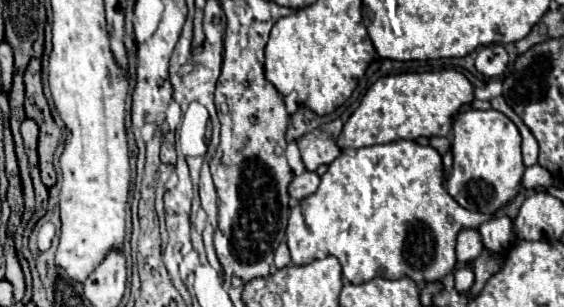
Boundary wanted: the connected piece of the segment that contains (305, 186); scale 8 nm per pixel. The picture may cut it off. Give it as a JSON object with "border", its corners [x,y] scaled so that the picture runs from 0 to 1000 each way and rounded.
{"border":[[[539,557],[535,570],[525,570],[518,583],[518,596],[511,603],[511,629],[514,642],[521,648],[539,648],[546,635],[553,635],[567,603],[567,577],[564,564],[553,564],[553,557]]]}

